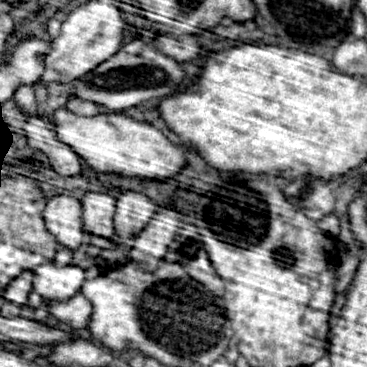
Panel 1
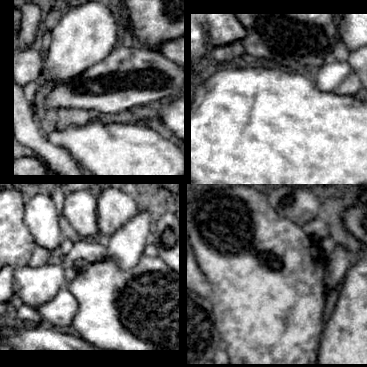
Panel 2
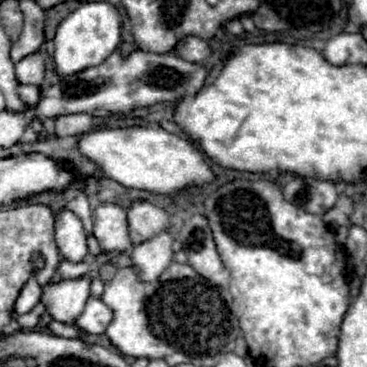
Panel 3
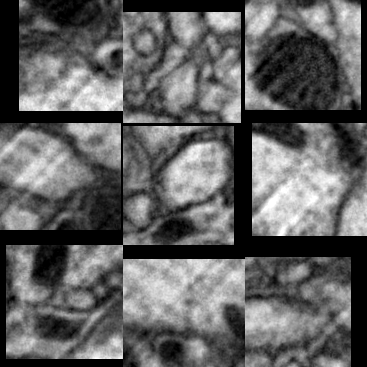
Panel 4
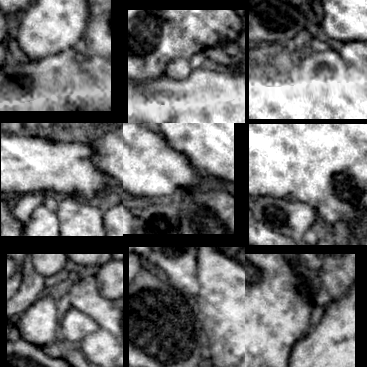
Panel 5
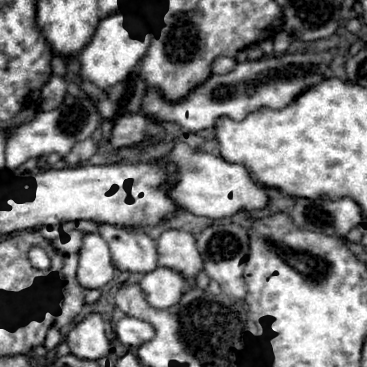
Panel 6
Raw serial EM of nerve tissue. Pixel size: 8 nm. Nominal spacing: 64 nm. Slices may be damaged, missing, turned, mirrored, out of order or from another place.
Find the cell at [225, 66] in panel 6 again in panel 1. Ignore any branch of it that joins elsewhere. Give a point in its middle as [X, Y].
[186, 49]

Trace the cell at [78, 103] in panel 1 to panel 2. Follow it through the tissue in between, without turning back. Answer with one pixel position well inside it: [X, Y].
[67, 118]

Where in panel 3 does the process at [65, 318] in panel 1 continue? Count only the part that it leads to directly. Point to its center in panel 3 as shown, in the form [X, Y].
[96, 318]

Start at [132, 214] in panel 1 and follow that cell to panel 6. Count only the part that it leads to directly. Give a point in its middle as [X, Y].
[178, 250]

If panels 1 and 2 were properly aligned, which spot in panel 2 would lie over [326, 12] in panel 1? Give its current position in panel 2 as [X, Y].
[308, 31]

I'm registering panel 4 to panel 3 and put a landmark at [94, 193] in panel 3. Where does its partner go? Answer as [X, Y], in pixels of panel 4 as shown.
[314, 339]

